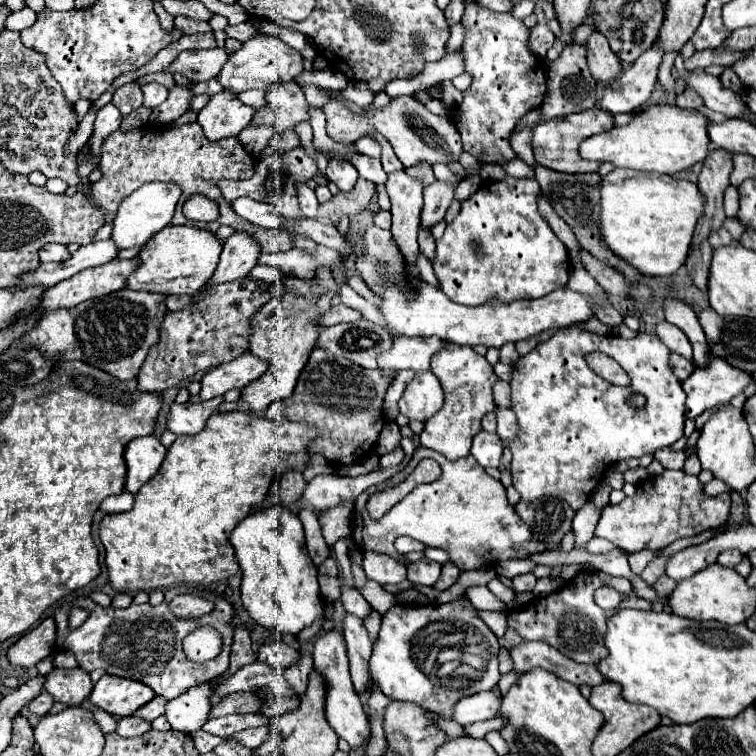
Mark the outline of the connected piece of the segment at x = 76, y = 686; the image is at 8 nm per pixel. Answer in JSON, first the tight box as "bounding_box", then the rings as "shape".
{"bounding_box":[45,669,93,707],"shape":[[[55,669],[45,679],[45,691],[69,707],[81,705],[93,691],[93,683],[87,671],[77,669]]]}

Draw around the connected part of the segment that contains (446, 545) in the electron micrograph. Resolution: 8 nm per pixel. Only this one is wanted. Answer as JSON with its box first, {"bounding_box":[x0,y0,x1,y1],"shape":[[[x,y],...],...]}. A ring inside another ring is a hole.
{"bounding_box":[353,447,547,571],"shape":[[[419,447],[415,451],[411,463],[401,473],[397,473],[385,483],[369,487],[359,495],[359,499],[355,501],[353,523],[353,541],[363,551],[377,551],[401,557],[395,551],[393,541],[401,535],[407,535],[421,541],[427,547],[439,547],[447,551],[449,561],[453,561],[461,571],[491,567],[493,563],[507,559],[527,559],[529,555],[547,551],[547,545],[543,545],[543,541],[535,541],[531,529],[527,529],[527,525],[515,513],[513,505],[507,501],[505,487],[501,485],[501,481],[489,477],[471,455],[457,461],[449,461],[441,453],[435,453],[425,447]],[[423,457],[431,457],[441,465],[441,479],[429,485],[417,485],[407,497],[401,499],[401,509],[389,509],[381,519],[371,519],[365,509],[369,497],[377,491],[395,487],[401,481],[405,481],[409,471]]]}

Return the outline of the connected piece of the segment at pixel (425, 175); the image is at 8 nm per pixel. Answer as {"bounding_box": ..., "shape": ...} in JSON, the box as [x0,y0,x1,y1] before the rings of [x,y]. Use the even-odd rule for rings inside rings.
{"bounding_box":[405,165,435,187],"shape":[[[417,165],[417,167],[409,167],[409,169],[405,169],[411,177],[415,177],[415,179],[419,179],[419,181],[423,181],[423,185],[427,187],[427,185],[431,185],[433,181],[435,181],[435,175],[433,175],[433,169],[431,167],[427,167],[427,165]]]}

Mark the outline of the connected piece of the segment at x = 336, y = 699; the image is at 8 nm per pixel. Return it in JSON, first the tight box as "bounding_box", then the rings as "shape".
{"bounding_box":[313,629,371,749],"shape":[[[331,629],[325,635],[319,635],[315,641],[315,651],[313,651],[313,661],[315,661],[315,671],[321,673],[327,681],[327,705],[325,705],[325,713],[327,713],[327,721],[333,727],[333,731],[345,739],[353,749],[361,747],[369,737],[371,737],[371,729],[369,729],[369,719],[363,711],[363,705],[353,689],[351,677],[349,677],[349,661],[347,661],[347,653],[345,653],[345,641],[341,631]]]}

